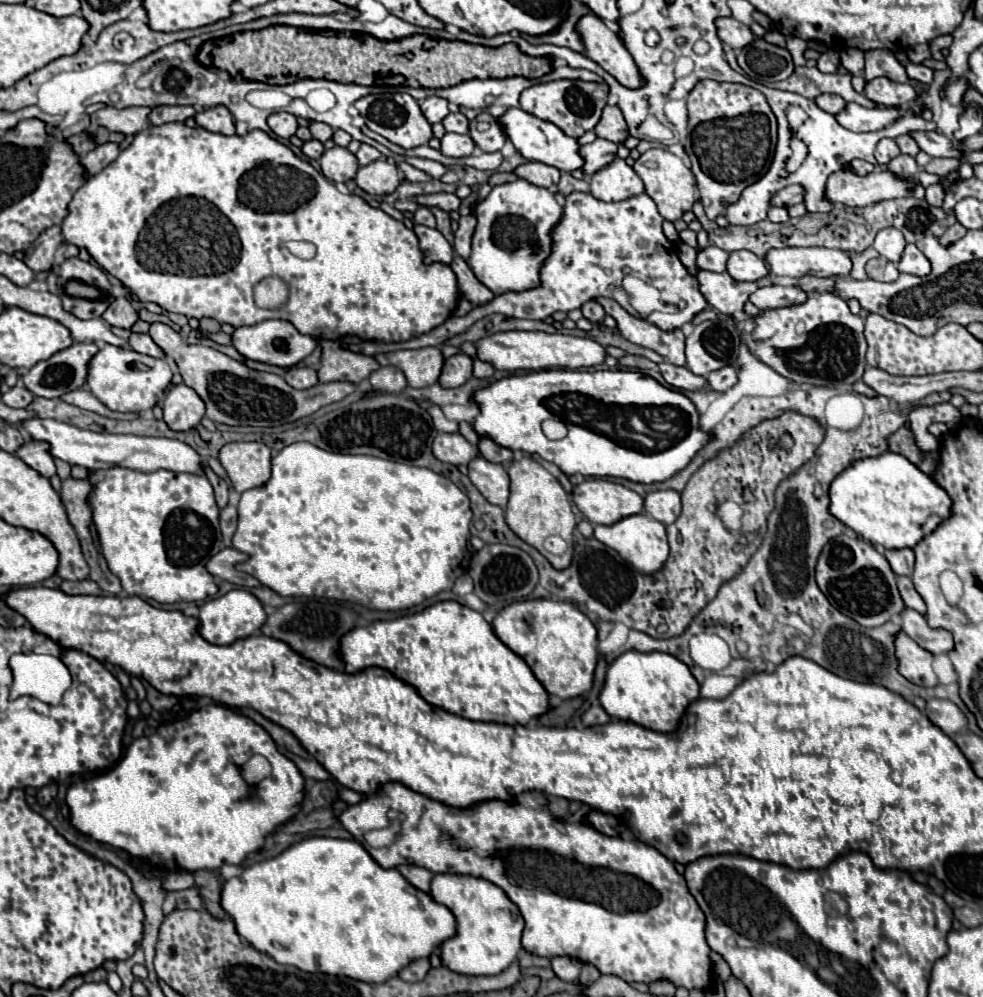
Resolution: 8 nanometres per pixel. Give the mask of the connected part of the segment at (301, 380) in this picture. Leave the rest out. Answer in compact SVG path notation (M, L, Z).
M293 367L293 369L289 369L287 375L285 375L285 381L295 389L309 389L309 387L319 383L317 371L311 369L311 367Z

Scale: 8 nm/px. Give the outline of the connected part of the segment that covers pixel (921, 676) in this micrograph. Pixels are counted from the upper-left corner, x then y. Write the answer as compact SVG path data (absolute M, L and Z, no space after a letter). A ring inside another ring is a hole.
M899 631L895 635L895 657L899 665L899 673L907 677L911 683L919 687L935 687L939 679L933 671L935 655L915 643L909 635Z

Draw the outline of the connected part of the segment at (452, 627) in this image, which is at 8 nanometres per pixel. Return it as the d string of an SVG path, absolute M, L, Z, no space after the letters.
M457 601L435 603L423 613L393 621L355 627L341 637L339 659L347 673L367 667L387 669L415 687L429 705L471 721L525 725L549 709L547 693L527 663L495 637L479 611Z

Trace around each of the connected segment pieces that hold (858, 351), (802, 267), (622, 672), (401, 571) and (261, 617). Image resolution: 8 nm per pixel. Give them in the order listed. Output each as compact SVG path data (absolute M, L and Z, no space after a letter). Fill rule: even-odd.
M813 293L803 305L765 311L755 323L753 339L747 343L751 353L789 381L817 387L851 387L867 369L863 319L851 315L847 303L833 293Z
M787 247L771 249L765 257L771 273L787 277L849 277L853 263L841 249L827 247Z
M627 651L607 667L605 683L599 693L599 703L613 719L631 721L659 733L671 733L677 729L677 723L687 705L697 697L699 683L691 675L689 667L677 657L659 651Z
M293 443L285 449L281 449L273 457L273 471L271 479L257 489L249 489L241 495L239 501L239 521L237 521L237 531L233 535L233 547L239 549L241 553L249 555L249 561L245 565L239 565L241 571L249 573L251 577L259 579L261 585L273 589L275 593L283 597L327 597L327 599L339 599L339 601L351 601L359 603L367 609L373 611L403 611L411 609L415 605L421 605L423 601L435 597L441 591L453 589L455 581L459 575L465 573L463 561L467 557L469 549L469 527L471 527L471 505L469 497L447 477L433 473L431 469L423 467L413 467L413 465L403 465L379 457L369 457L369 455L341 455L341 453L329 453L323 451L311 443Z
M235 589L235 591L229 591L227 595L223 595L223 597L215 597L215 599L207 601L205 605L199 607L197 631L209 643L229 645L237 639L243 639L243 637L249 637L249 635L257 633L259 627L265 623L265 617L267 615L265 615L263 605L249 591Z

